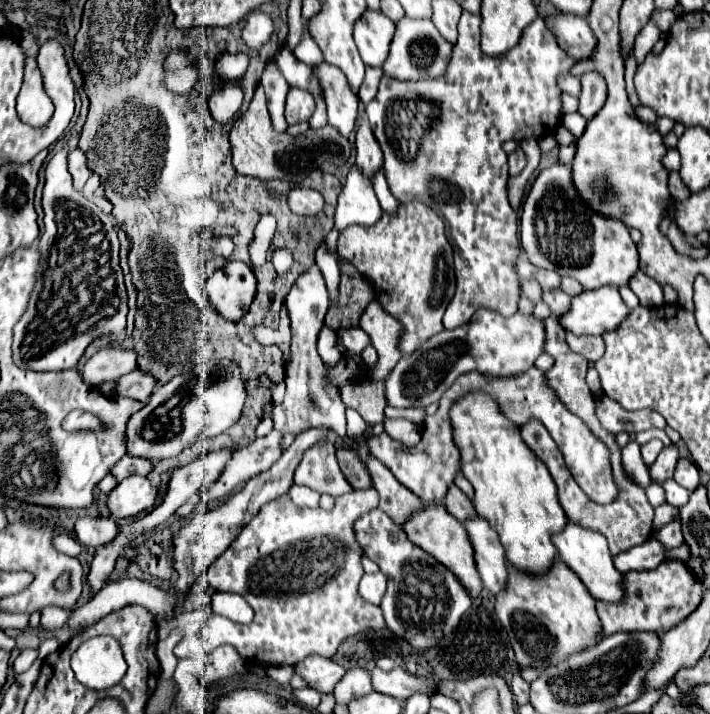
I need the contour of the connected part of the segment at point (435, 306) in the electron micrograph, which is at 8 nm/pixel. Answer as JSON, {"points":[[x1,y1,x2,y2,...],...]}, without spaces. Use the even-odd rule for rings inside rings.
{"points":[[412,200,408,204,400,204,396,214,382,212,380,220,372,226,344,228,340,232,340,248,338,248,338,256,352,262,358,268,358,272,370,280,380,306,404,326,404,330,398,338,398,350,404,356,412,354,428,338,432,338,434,334,444,330,442,316,444,316,446,304,454,296,454,288,456,288,452,254,454,254,454,250,444,234,442,218,432,208,428,208,426,204,422,204,418,200]]}

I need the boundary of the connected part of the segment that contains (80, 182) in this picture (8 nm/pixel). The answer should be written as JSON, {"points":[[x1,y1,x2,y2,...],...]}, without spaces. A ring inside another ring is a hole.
{"points":[[76,148,76,150,70,152,70,172,72,172,72,178,74,178,74,188,82,190,92,172,88,168,86,154,80,148]]}

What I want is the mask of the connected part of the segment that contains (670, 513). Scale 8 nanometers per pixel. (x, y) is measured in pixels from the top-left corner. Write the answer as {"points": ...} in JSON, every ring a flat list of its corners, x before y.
{"points":[[662,504,656,508,656,514,654,514,654,532,658,532,658,528,662,528,664,524,668,524,674,516,678,514,678,510,670,504]]}

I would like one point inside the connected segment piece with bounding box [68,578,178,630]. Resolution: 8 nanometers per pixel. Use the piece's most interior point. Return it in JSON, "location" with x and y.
{"location":[115,595]}

